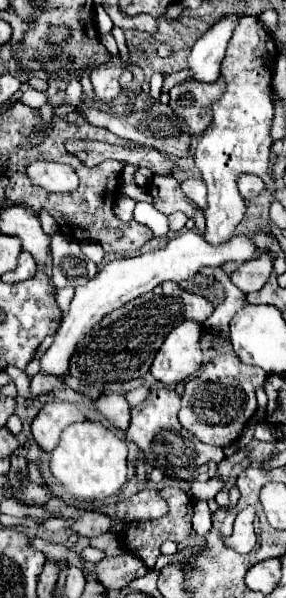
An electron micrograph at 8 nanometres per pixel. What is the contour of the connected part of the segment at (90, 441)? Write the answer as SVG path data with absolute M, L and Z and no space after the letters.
M82 421L82 423L74 423L62 431L60 443L52 451L50 471L56 477L56 481L62 485L62 489L66 493L70 493L74 499L78 499L78 501L108 501L126 483L126 457L128 457L128 447L126 447L124 439L116 437L110 429L106 429L98 421Z

